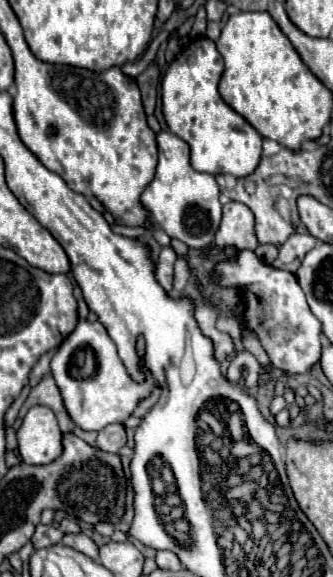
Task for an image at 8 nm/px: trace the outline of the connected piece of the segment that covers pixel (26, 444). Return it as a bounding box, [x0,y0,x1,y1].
[17,406,63,464]

